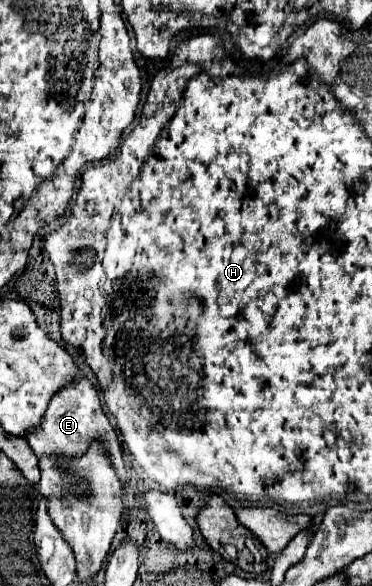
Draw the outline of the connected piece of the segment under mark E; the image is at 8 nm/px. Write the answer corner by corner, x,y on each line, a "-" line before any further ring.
79,377
73,385
63,387
61,391
57,391
47,407
47,413
43,417
43,423
37,431
31,431
27,435
27,443
31,445
31,449
35,451
37,457
41,455
67,455
67,457
75,457
75,455
85,455
89,441
101,441
105,447
105,453
109,455
113,469
117,471
117,477
123,485
123,495
125,495
125,483
127,483
127,469
123,465
121,459
121,445
117,439
117,433
113,429
113,425
109,423
107,415
101,409
99,403
99,395
95,391
95,387
91,385
89,379

